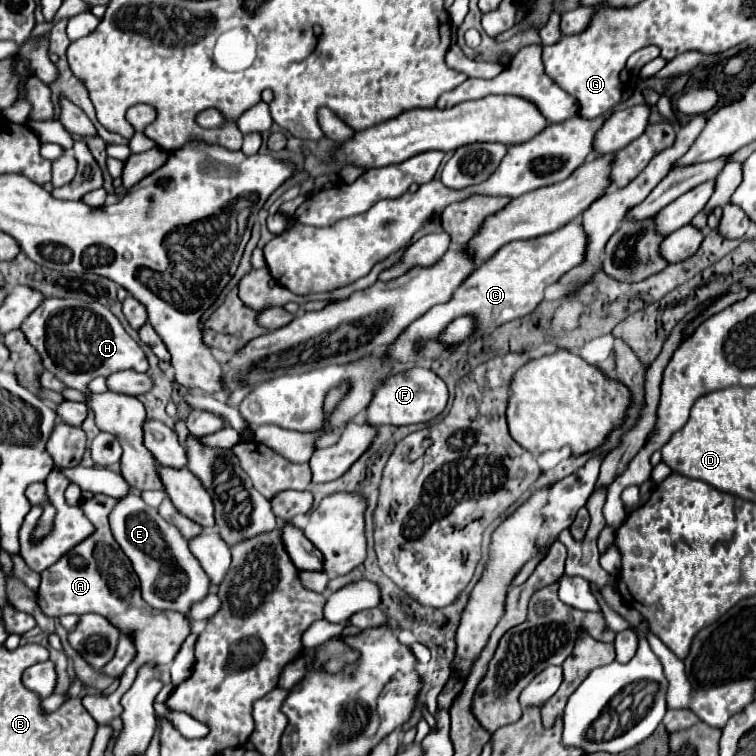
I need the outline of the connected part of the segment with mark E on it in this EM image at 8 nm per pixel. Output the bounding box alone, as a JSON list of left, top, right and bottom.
[109,493,209,615]

